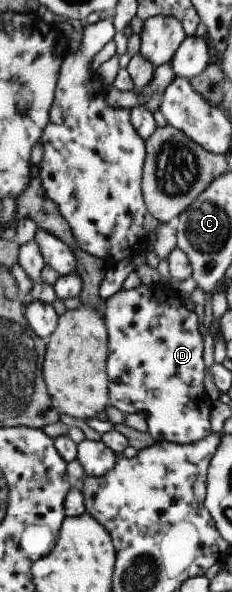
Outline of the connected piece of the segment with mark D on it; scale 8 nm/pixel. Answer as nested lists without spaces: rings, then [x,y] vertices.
[[[155,282],[149,285],[139,285],[131,290],[123,289],[111,298],[106,300],[106,312],[104,319],[108,326],[109,338],[109,358],[108,358],[108,374],[111,380],[111,401],[113,406],[121,410],[124,414],[141,414],[148,424],[148,433],[155,441],[169,441],[177,444],[192,444],[199,440],[204,440],[213,435],[211,428],[211,412],[213,412],[213,400],[209,398],[209,394],[205,393],[205,372],[207,372],[207,364],[203,358],[203,348],[205,348],[205,340],[201,336],[201,320],[194,312],[193,308],[189,308],[189,295],[181,296],[181,288],[172,288],[169,282]]]

